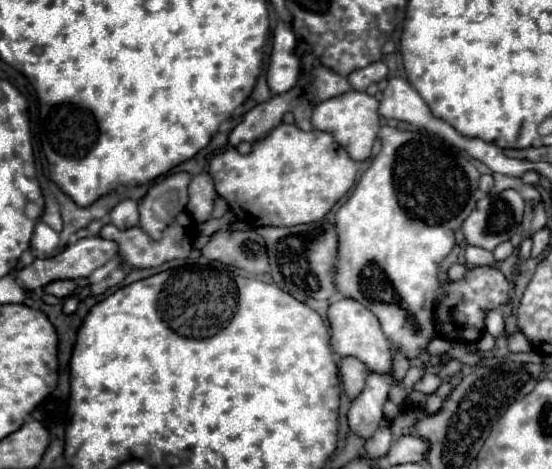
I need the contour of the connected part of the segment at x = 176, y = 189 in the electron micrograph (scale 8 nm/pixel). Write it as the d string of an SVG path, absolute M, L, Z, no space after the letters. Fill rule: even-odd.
M186 171L172 173L154 183L138 203L140 227L152 239L158 241L162 237L162 231L176 219L180 211L184 211L188 203L188 183L190 175Z

